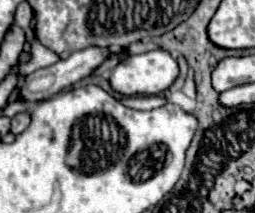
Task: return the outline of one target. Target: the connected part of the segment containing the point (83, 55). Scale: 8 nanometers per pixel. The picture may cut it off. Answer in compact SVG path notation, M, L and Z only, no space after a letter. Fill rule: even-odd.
M88 47L82 51L72 51L66 59L60 59L54 65L38 69L32 75L28 75L24 79L20 95L22 99L30 103L44 101L72 87L80 79L90 77L110 57L116 57L114 51L102 49L102 47Z

